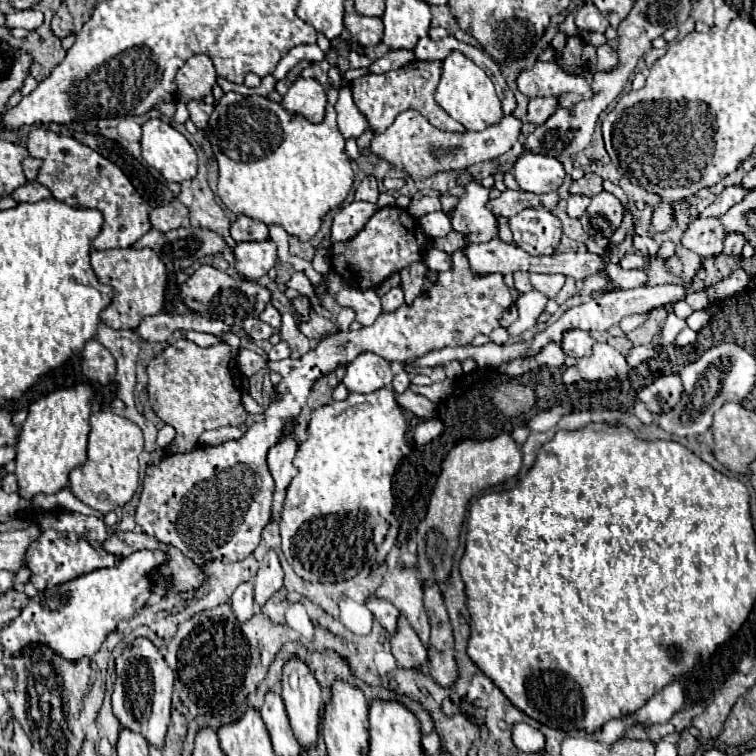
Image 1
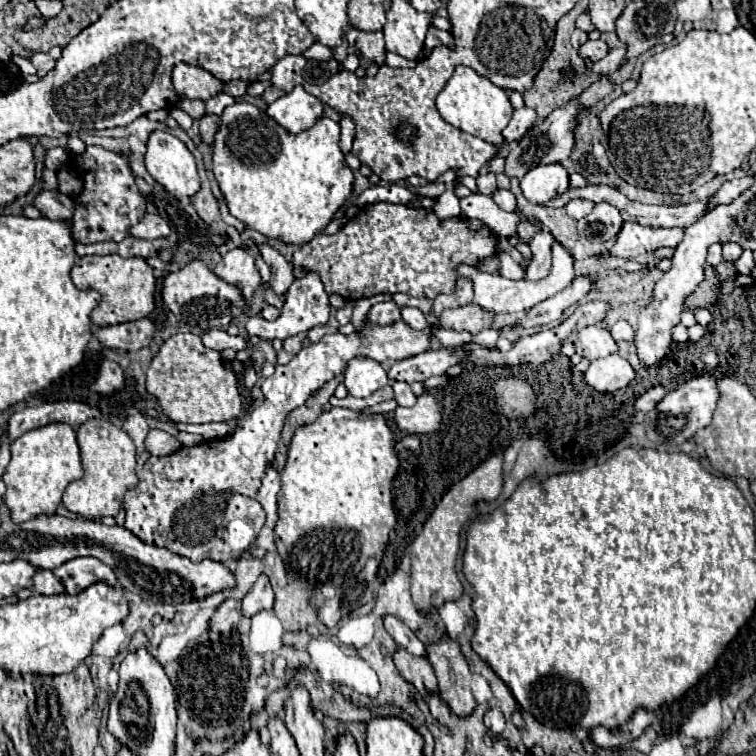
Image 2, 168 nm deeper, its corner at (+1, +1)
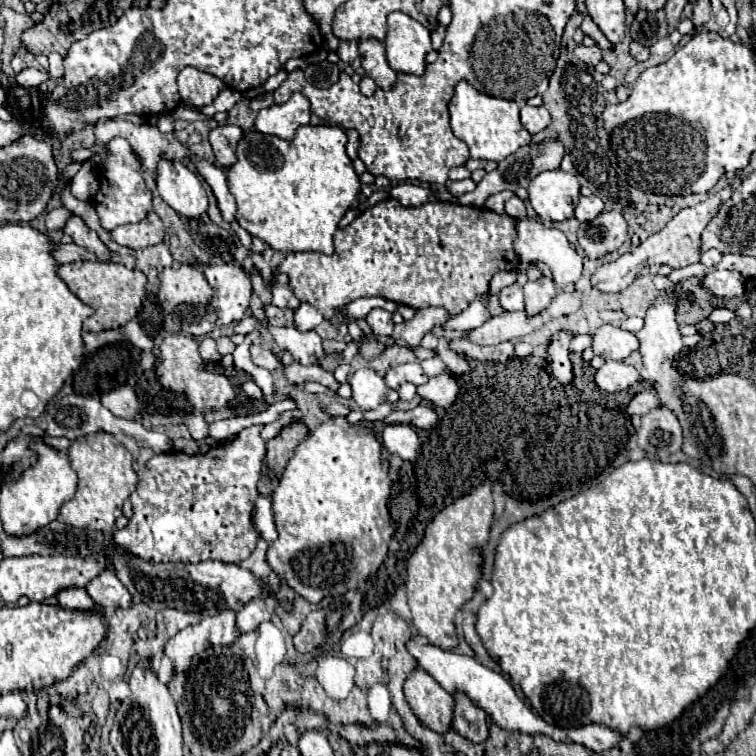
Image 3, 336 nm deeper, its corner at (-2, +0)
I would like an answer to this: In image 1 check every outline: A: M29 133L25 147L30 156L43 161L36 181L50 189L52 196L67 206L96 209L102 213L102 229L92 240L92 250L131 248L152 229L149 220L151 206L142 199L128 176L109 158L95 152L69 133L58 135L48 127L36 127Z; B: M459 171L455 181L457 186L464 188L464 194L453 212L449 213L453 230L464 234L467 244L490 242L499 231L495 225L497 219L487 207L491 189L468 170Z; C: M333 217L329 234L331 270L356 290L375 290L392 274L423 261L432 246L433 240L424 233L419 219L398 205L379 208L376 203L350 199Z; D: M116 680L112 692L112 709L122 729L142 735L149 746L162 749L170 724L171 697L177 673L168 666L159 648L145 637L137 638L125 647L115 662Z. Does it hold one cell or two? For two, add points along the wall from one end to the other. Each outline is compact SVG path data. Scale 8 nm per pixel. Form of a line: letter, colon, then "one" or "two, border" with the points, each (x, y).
A: one
B: one
C: two, border (379, 209), (352, 237), (331, 244)
D: one

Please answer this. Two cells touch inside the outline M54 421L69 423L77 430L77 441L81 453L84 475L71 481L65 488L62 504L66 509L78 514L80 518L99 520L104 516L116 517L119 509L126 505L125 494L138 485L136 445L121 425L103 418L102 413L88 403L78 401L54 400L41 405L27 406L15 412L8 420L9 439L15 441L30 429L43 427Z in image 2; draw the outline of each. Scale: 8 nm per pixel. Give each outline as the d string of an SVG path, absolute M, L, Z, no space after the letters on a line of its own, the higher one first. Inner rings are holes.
M69 400L45 401L41 405L27 406L22 411L13 413L8 420L8 436L12 442L26 431L54 421L69 423L78 430L81 424L92 418L103 418L103 416L97 408L89 406L88 403Z
M92 418L77 430L84 475L71 481L65 488L62 504L80 518L99 520L104 516L116 517L126 505L125 494L138 485L136 445L121 425L107 418Z

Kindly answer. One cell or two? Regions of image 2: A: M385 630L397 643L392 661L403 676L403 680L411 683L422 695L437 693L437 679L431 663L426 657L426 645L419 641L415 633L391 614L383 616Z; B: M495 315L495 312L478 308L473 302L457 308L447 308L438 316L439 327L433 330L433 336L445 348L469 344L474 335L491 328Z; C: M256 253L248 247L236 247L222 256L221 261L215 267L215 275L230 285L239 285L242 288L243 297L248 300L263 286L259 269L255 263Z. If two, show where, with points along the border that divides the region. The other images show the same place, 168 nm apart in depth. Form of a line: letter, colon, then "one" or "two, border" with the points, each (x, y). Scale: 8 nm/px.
A: two, border (398, 646), (403, 646), (413, 654), (425, 656)
B: two, border (438, 328), (452, 328), (458, 331), (466, 330), (473, 335)
C: one

